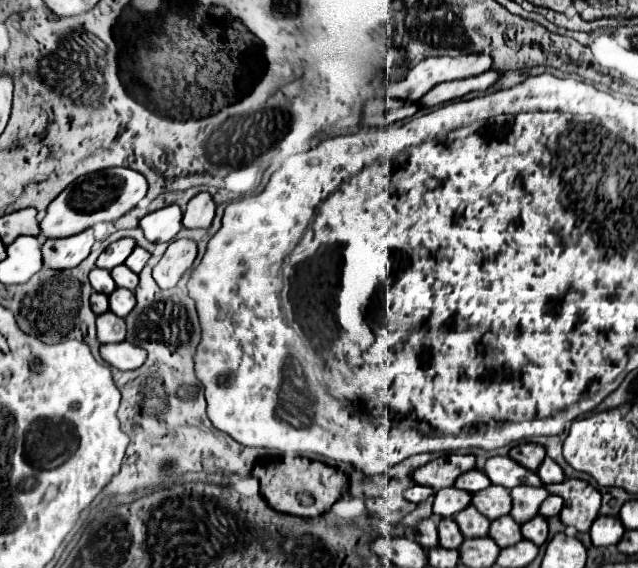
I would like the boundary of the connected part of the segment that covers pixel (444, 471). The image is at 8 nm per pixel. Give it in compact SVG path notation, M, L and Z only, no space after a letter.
M441 455L427 465L415 469L411 473L411 479L417 485L433 487L433 489L443 489L455 483L457 475L475 469L475 457L471 455Z

